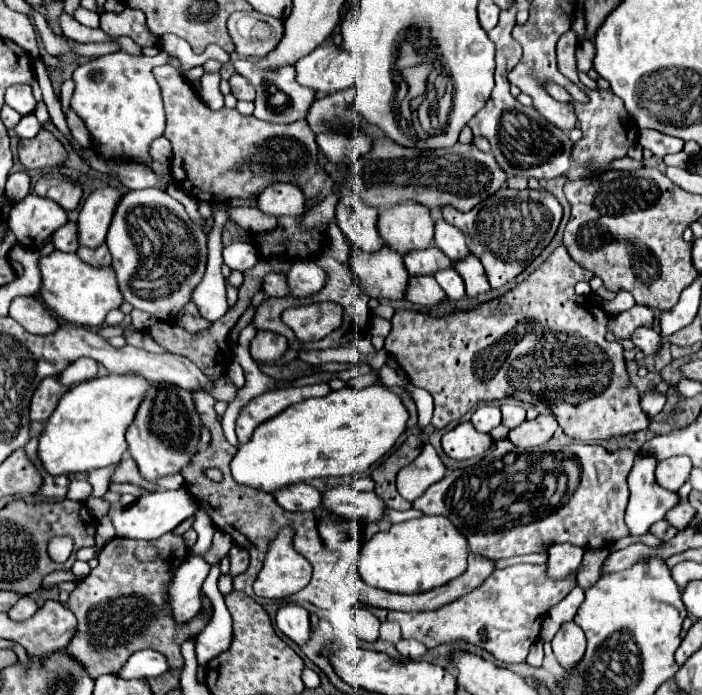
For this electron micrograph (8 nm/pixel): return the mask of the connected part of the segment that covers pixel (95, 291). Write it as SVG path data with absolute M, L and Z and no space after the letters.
M56 250L50 256L40 258L38 266L42 274L40 300L46 304L50 312L54 312L60 320L68 324L88 326L88 328L102 326L106 314L122 304L122 296L112 268L92 268L84 264L76 254L66 254Z

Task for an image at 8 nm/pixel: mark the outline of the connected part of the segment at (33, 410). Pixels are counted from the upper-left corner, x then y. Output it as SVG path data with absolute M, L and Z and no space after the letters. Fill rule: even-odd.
M44 378L40 382L40 386L36 388L32 402L30 402L30 420L38 420L44 422L48 420L48 416L52 416L60 396L66 392L68 388L60 388L60 384L56 384L56 378Z

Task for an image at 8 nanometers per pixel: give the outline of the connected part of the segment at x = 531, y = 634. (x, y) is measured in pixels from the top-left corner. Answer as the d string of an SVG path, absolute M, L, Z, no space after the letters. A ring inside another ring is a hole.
M516 564L504 570L494 570L484 580L484 584L440 610L418 614L388 612L388 620L400 624L404 640L414 638L426 648L464 640L490 652L500 662L524 662L530 646L538 640L542 616L548 614L548 610L558 604L572 588L574 576L570 576L570 580L548 580L548 576L544 576L544 564Z

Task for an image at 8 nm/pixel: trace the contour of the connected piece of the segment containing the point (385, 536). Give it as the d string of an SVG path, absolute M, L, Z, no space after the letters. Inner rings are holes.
M420 516L392 524L366 540L360 548L358 572L368 586L394 594L420 594L460 576L466 568L466 558L468 542L456 532L450 520L444 520L444 516Z

